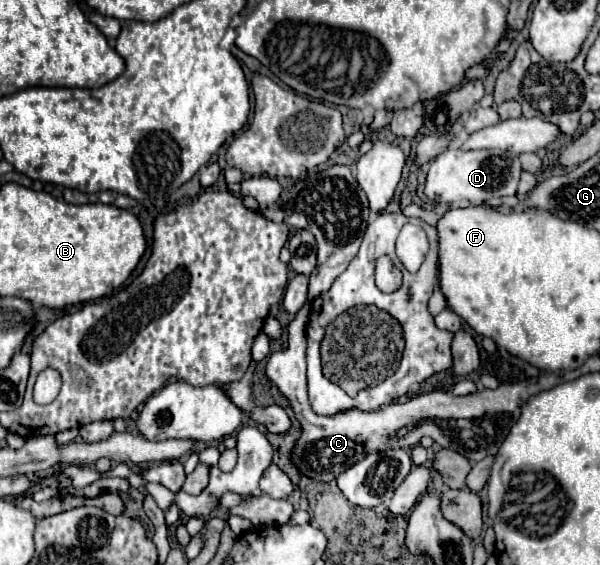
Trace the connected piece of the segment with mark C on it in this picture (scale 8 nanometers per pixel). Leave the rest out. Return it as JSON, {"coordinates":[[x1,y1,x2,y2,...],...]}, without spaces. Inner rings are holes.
{"coordinates":[[310,303,296,315,290,323,288,331,288,349,284,353,272,353,268,357,266,375,280,389,280,393,292,405,296,419,300,421,300,437,292,447,292,463,300,469,300,475,318,479,328,483,336,479,340,473,362,461,368,453,386,451,386,449,412,449,420,443,420,439,432,437,440,447,454,449,460,455,468,457,472,463,484,459,486,455,496,455,510,429,520,417,522,405,530,395,536,395,542,389,558,385,562,381,560,373,544,373,538,379,538,389,528,387,528,383,504,383,498,389,482,389,466,397,448,395,444,391,432,391,424,395,416,395,406,403,390,403,372,411,362,411,358,407,338,411,336,415,324,417,312,411,306,397,306,321,308,321]]}

